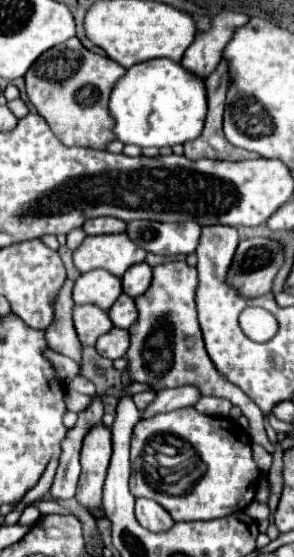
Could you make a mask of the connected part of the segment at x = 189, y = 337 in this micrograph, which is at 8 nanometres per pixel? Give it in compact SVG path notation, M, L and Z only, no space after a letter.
M174 260L166 264L154 266L154 278L150 288L136 298L138 306L138 322L130 326L130 350L126 354L128 370L132 382L148 384L154 392L164 388L178 388L178 386L196 386L200 390L200 396L218 396L228 398L234 406L242 410L242 416L248 418L248 436L254 444L262 444L268 452L274 452L274 446L268 442L264 432L264 418L258 406L238 390L238 386L230 386L214 370L214 364L210 362L202 332L196 318L196 306L194 306L194 294L198 286L198 274L196 268L188 266L184 260Z

